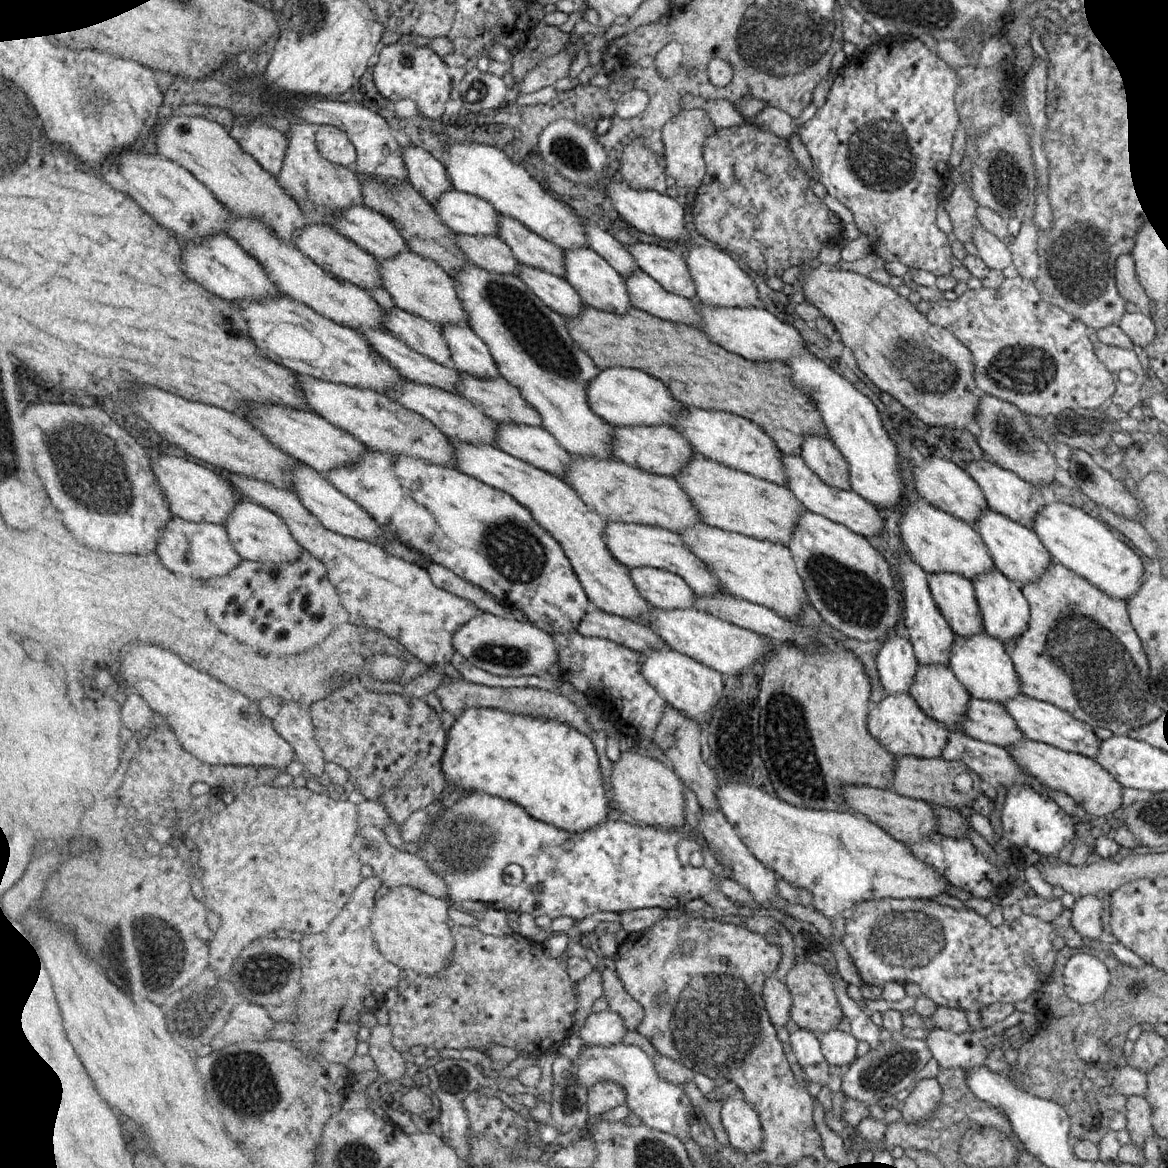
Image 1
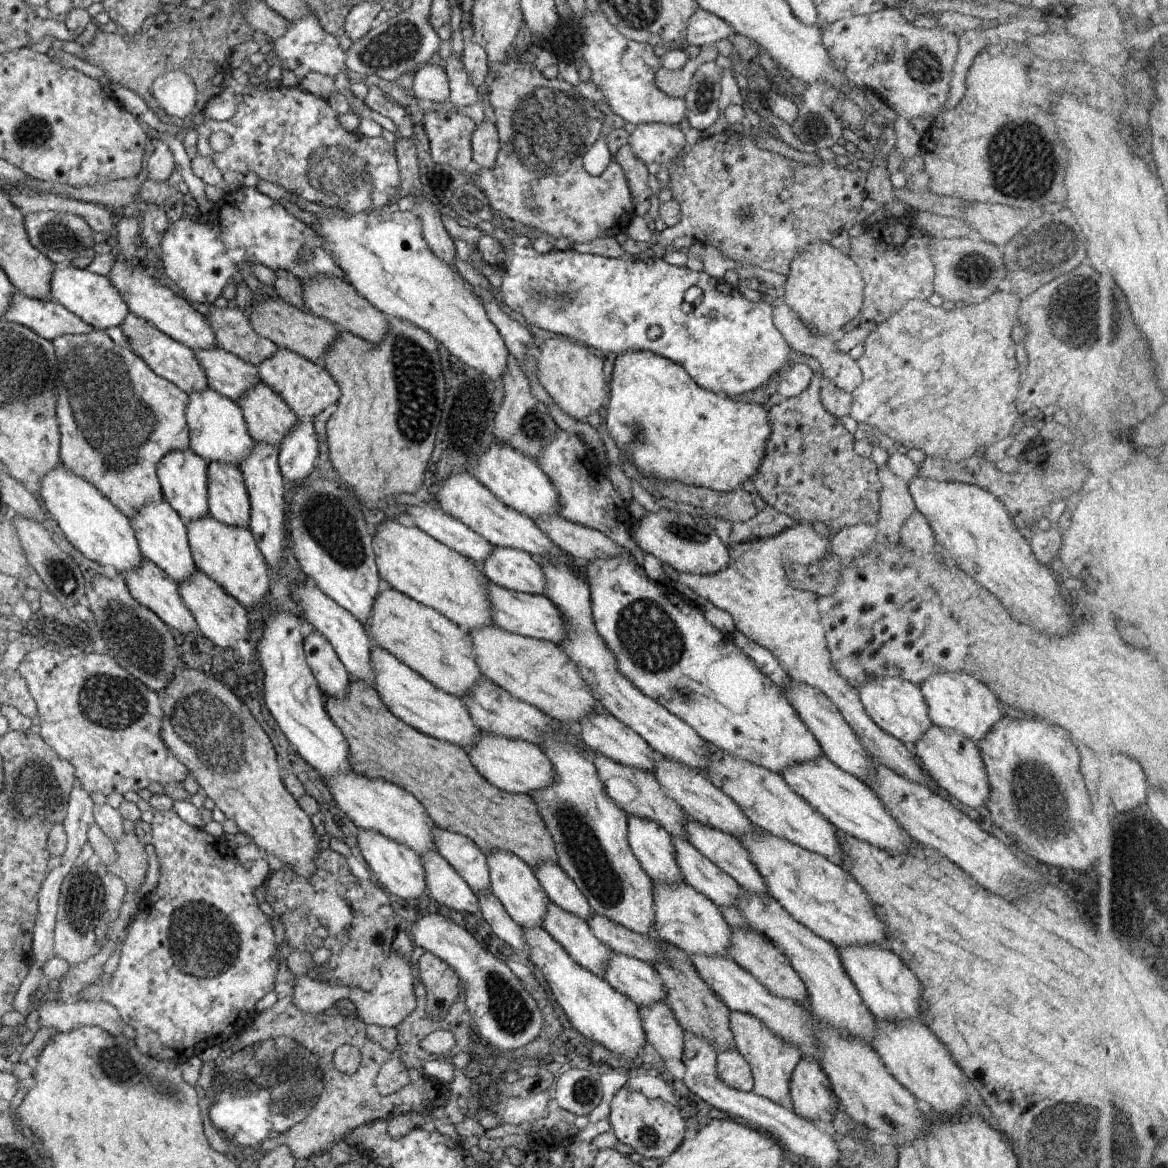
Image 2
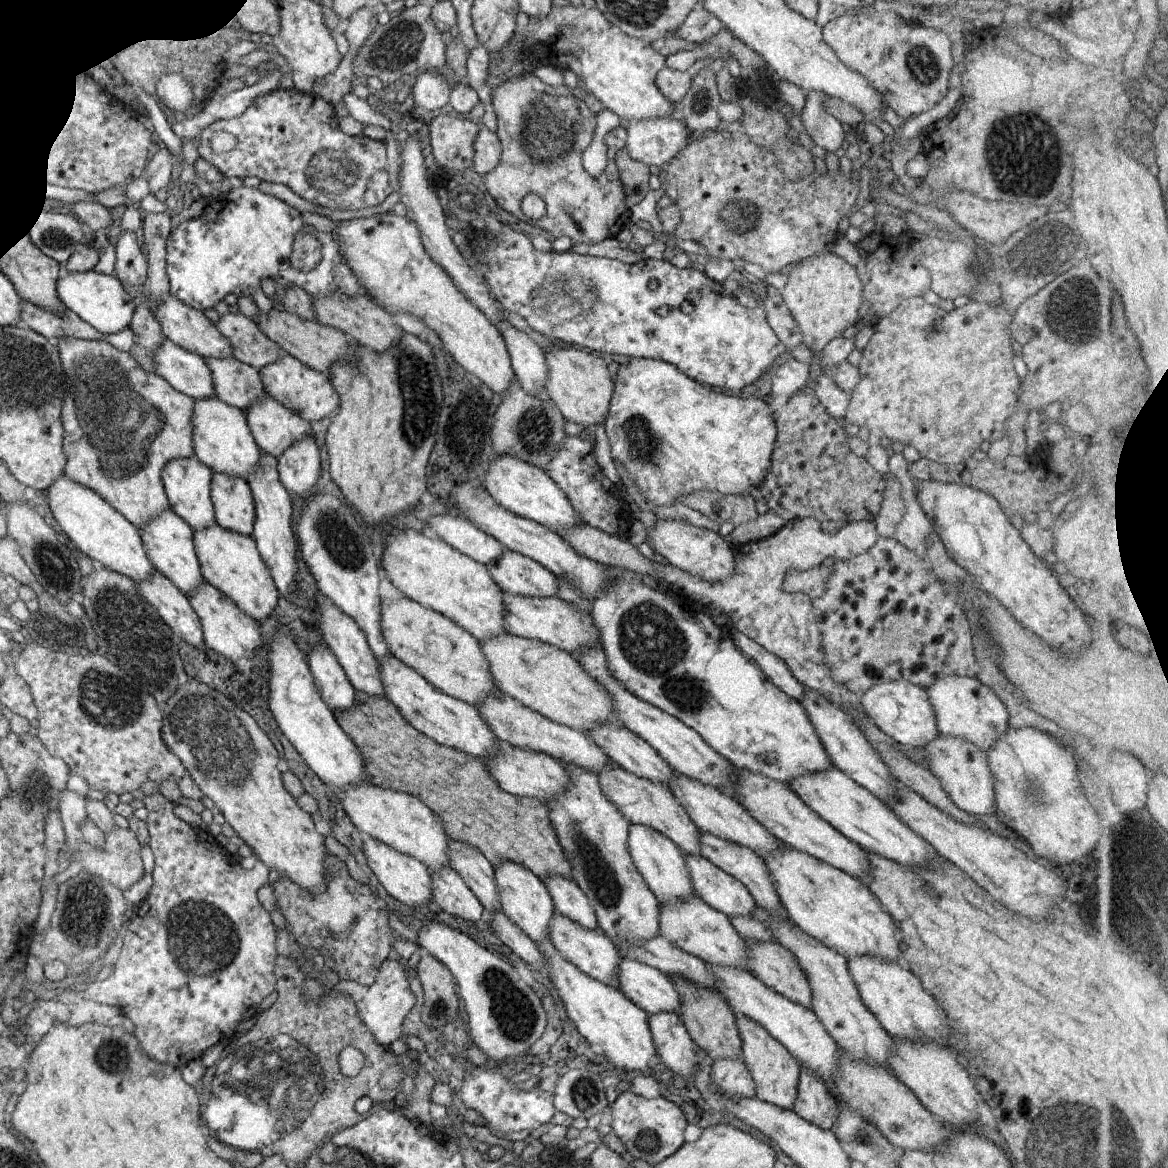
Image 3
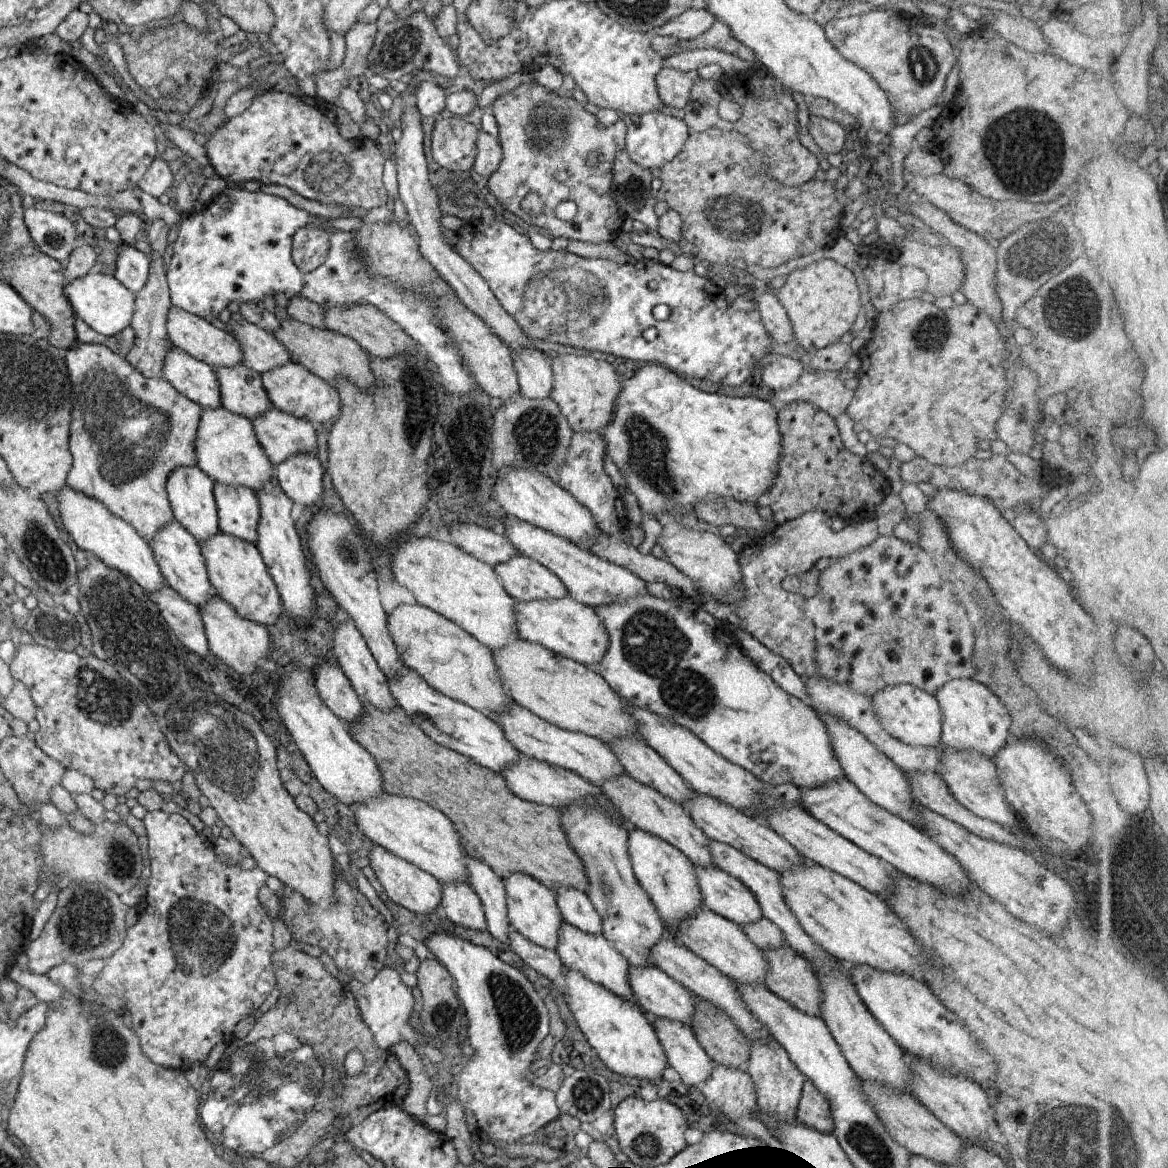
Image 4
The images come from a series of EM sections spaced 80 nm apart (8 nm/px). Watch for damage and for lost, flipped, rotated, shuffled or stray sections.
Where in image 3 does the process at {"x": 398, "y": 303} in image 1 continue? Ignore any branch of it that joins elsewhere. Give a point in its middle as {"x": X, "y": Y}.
{"x": 691, "y": 924}

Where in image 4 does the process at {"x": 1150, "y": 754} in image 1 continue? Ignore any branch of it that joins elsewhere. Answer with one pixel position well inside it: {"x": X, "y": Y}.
{"x": 101, "y": 299}

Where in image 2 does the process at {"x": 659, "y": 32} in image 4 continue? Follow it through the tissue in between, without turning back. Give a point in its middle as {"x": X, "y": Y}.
{"x": 704, "y": 28}

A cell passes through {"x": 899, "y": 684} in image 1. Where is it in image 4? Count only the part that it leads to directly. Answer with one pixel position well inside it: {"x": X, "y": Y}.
{"x": 301, "y": 476}

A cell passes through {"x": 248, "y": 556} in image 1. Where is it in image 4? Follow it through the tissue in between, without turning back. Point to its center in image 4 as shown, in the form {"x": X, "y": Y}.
{"x": 907, "y": 713}

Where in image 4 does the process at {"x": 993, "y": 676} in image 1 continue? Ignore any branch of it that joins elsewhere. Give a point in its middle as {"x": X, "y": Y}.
{"x": 228, "y": 449}

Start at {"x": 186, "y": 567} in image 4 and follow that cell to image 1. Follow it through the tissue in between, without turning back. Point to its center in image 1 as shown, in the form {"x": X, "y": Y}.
{"x": 1013, "y": 550}

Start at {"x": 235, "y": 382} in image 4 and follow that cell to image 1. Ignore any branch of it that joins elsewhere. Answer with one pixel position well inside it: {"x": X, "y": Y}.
{"x": 989, "y": 721}

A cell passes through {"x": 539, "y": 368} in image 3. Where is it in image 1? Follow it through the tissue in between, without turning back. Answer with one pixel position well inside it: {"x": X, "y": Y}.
{"x": 728, "y": 851}

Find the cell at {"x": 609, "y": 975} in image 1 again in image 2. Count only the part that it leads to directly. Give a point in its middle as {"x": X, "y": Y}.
{"x": 637, "y": 175}

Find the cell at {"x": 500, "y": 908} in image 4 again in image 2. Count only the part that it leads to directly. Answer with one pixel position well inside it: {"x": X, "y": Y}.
{"x": 461, "y": 852}

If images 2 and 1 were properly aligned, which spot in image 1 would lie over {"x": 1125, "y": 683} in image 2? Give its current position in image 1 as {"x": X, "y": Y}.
{"x": 34, "y": 600}

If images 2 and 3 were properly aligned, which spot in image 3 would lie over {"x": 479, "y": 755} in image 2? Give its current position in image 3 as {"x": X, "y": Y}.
{"x": 479, "y": 755}

